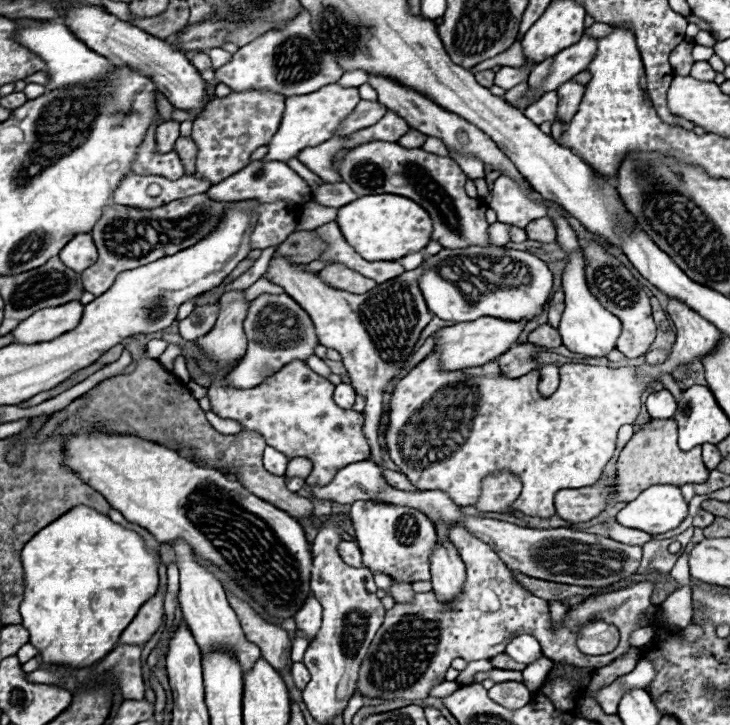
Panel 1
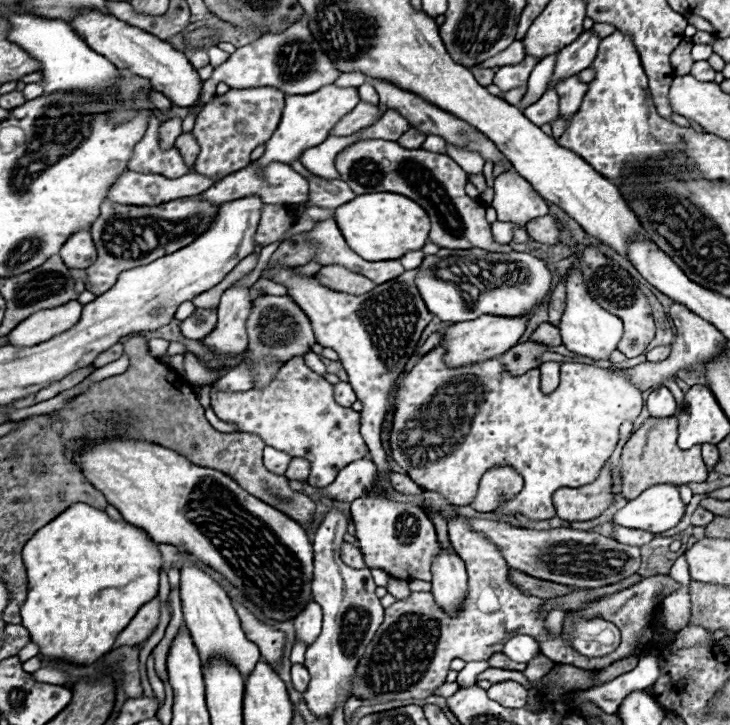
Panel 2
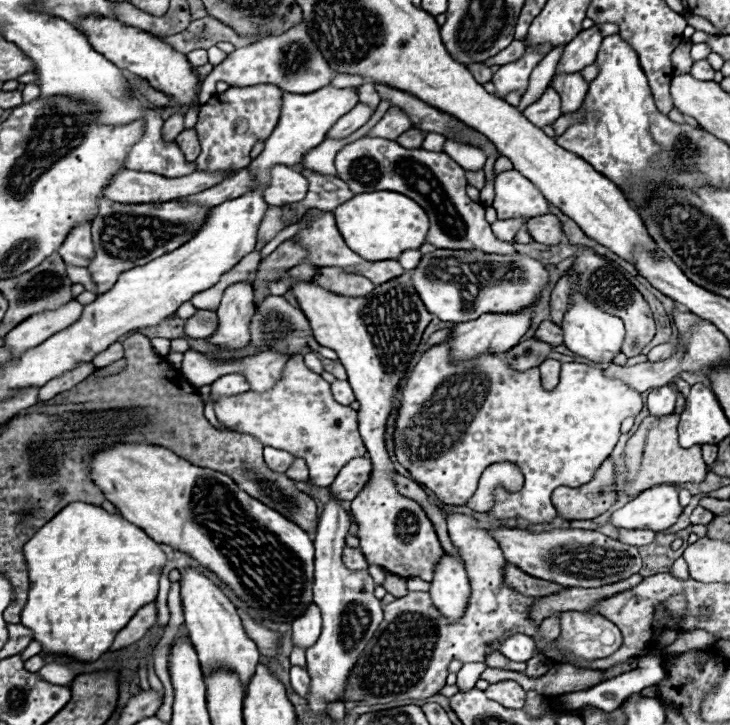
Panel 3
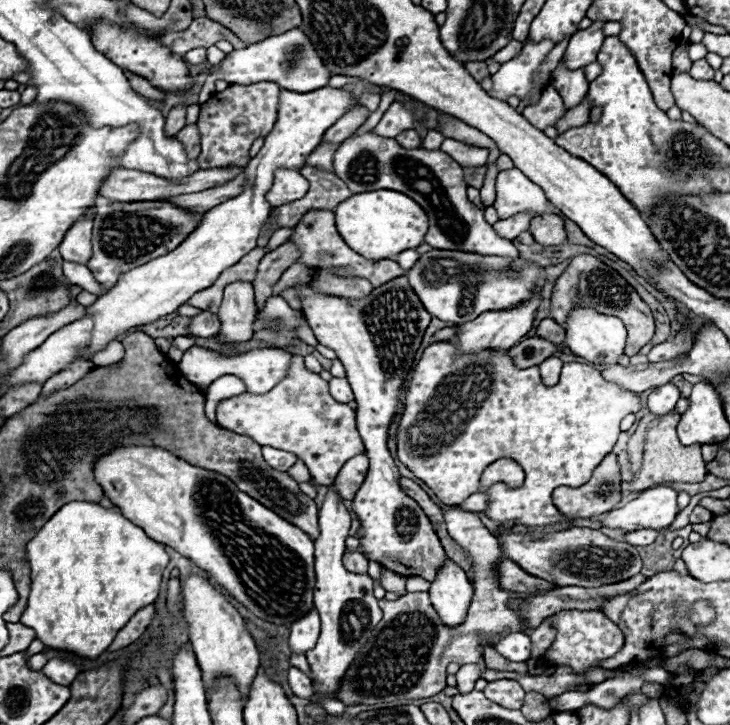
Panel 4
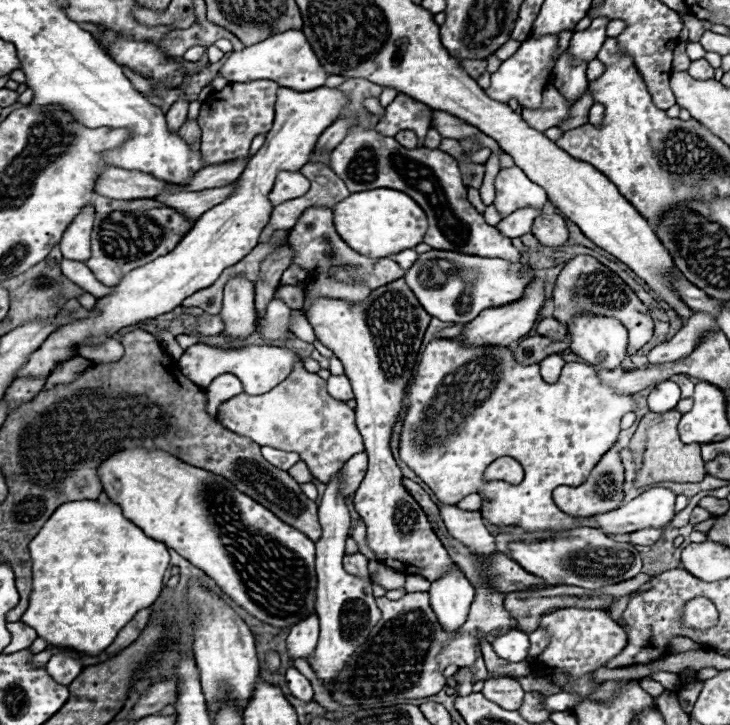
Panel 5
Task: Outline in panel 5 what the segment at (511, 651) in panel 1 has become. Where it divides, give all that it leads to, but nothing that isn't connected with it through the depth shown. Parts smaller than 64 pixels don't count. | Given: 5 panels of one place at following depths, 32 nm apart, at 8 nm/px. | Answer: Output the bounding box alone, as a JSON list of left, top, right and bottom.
[492,630,528,662]

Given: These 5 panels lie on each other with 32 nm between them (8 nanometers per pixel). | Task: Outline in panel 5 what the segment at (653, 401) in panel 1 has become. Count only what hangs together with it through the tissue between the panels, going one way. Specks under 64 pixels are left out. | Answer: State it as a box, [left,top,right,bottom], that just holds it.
[648,380,680,412]

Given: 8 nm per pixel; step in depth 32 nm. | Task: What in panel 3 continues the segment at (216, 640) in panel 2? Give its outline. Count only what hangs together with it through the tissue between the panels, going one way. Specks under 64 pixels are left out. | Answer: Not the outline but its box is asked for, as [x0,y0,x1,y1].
[180,570,260,692]

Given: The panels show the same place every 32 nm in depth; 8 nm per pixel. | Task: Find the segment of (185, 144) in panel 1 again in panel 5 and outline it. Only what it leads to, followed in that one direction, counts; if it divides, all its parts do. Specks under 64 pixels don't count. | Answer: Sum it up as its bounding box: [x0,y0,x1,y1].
[178,120,200,150]

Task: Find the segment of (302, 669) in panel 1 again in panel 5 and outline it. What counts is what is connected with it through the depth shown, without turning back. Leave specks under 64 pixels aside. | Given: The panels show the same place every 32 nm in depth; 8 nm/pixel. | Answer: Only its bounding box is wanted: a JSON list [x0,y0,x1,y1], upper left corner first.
[286,668,312,702]

